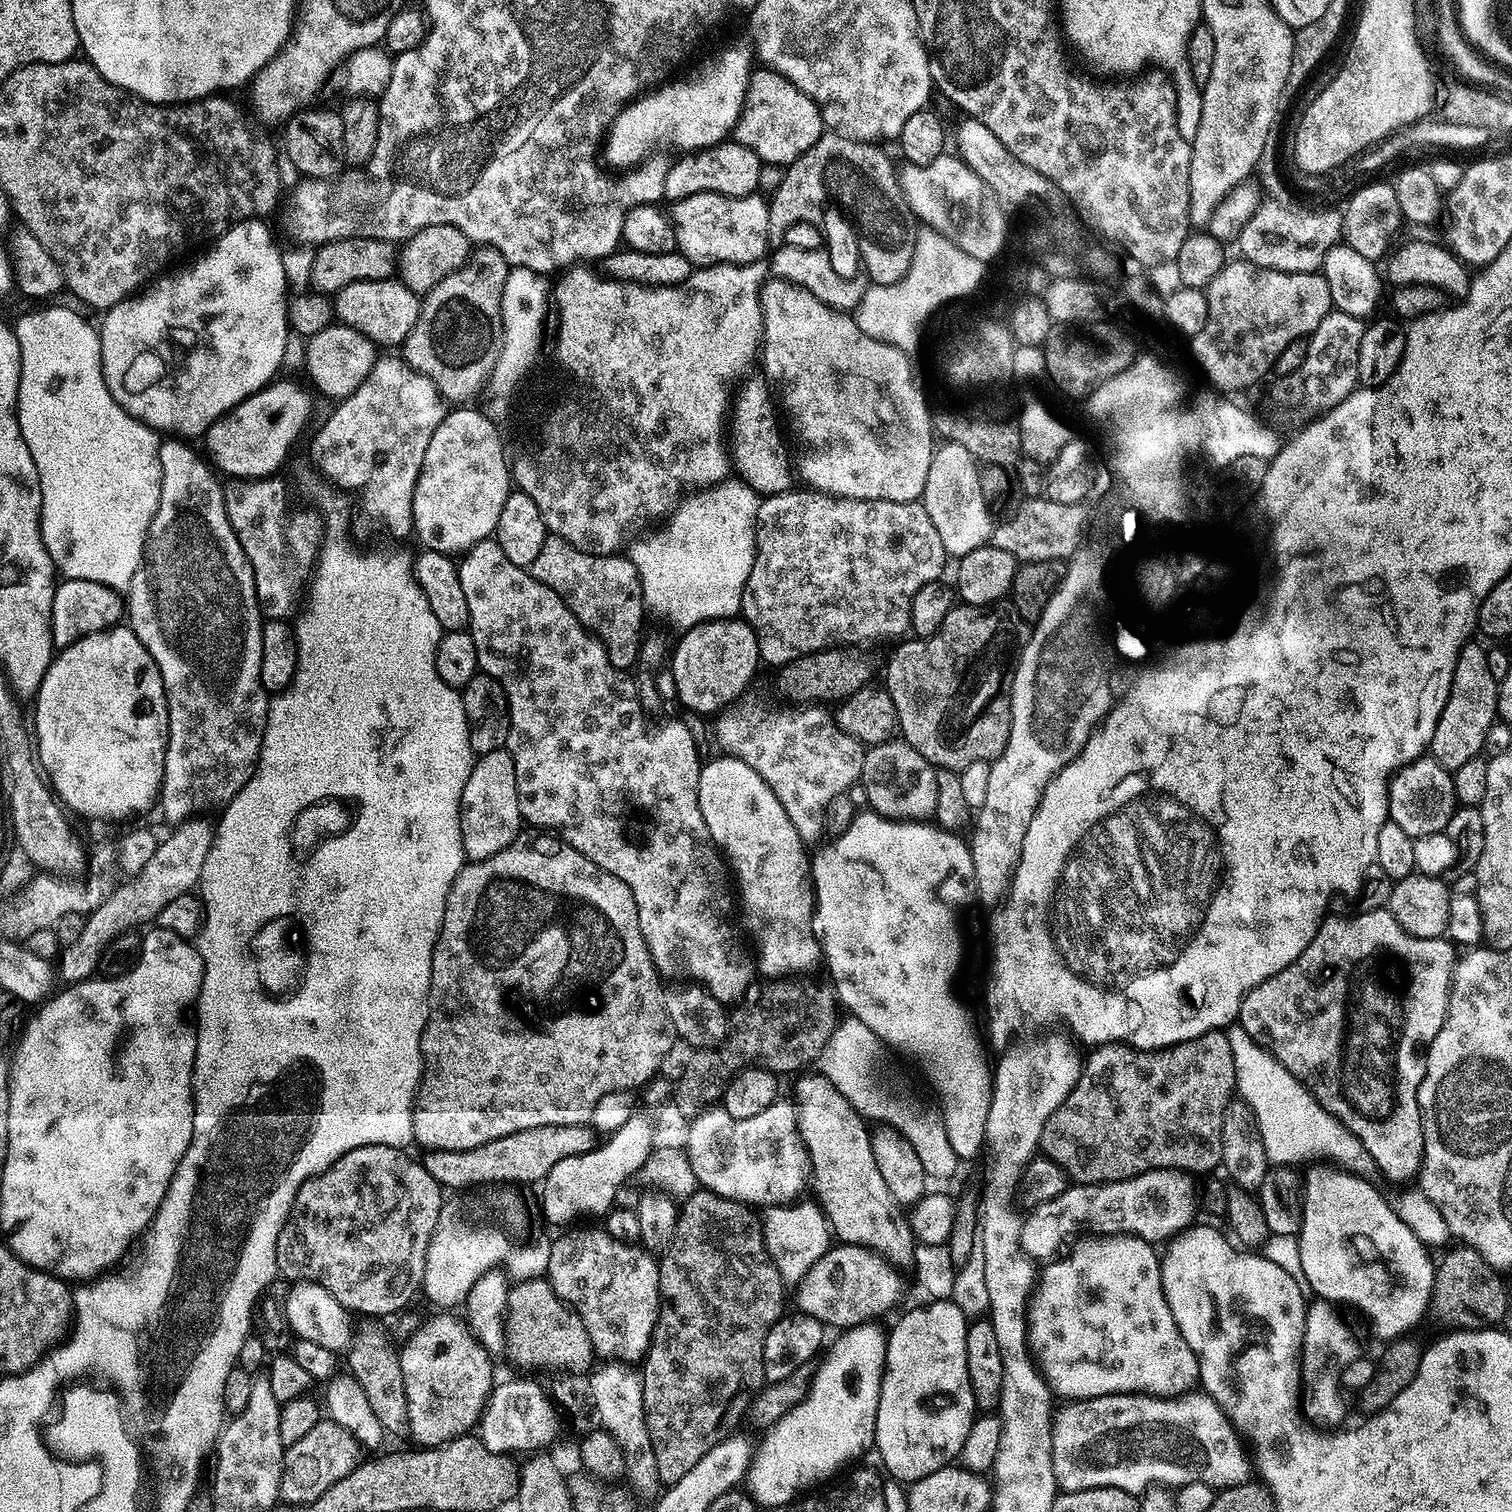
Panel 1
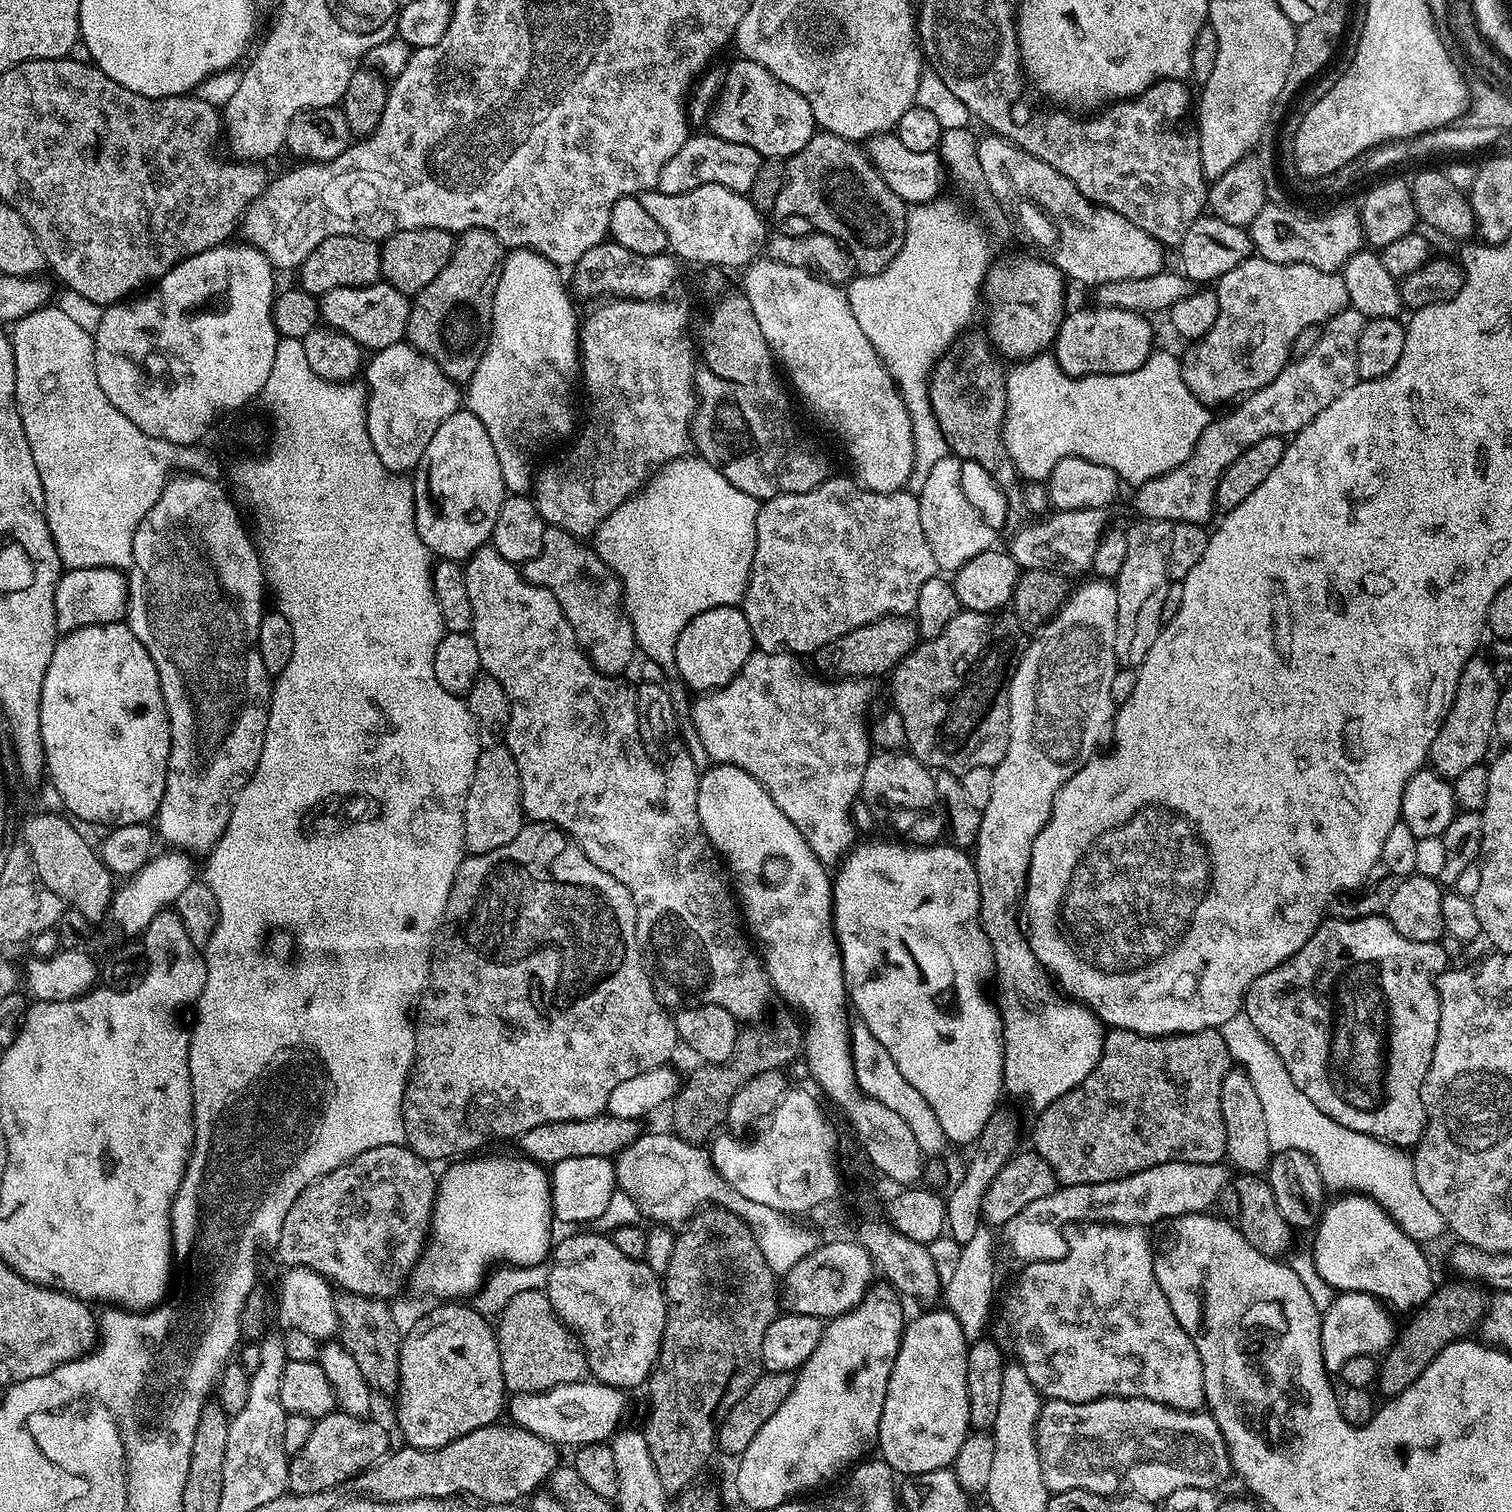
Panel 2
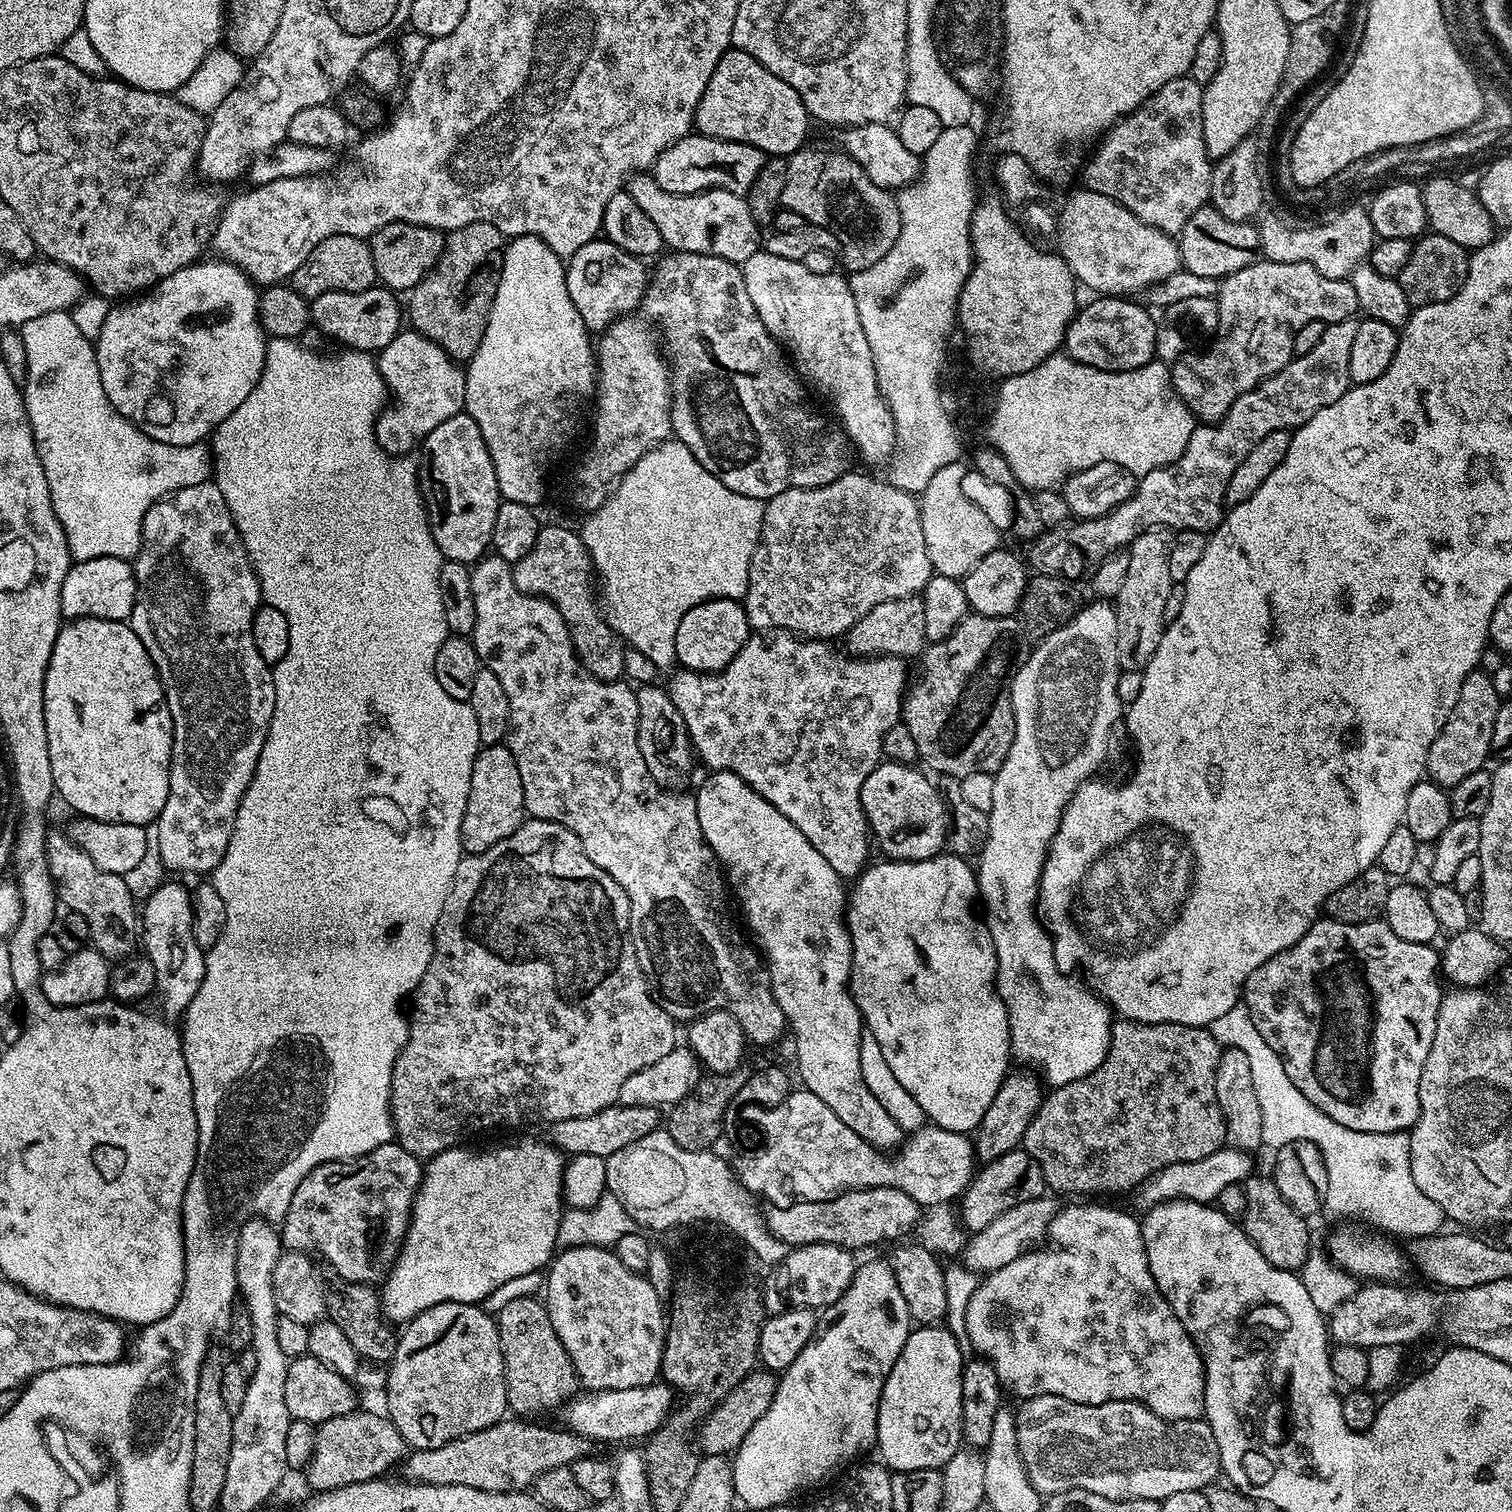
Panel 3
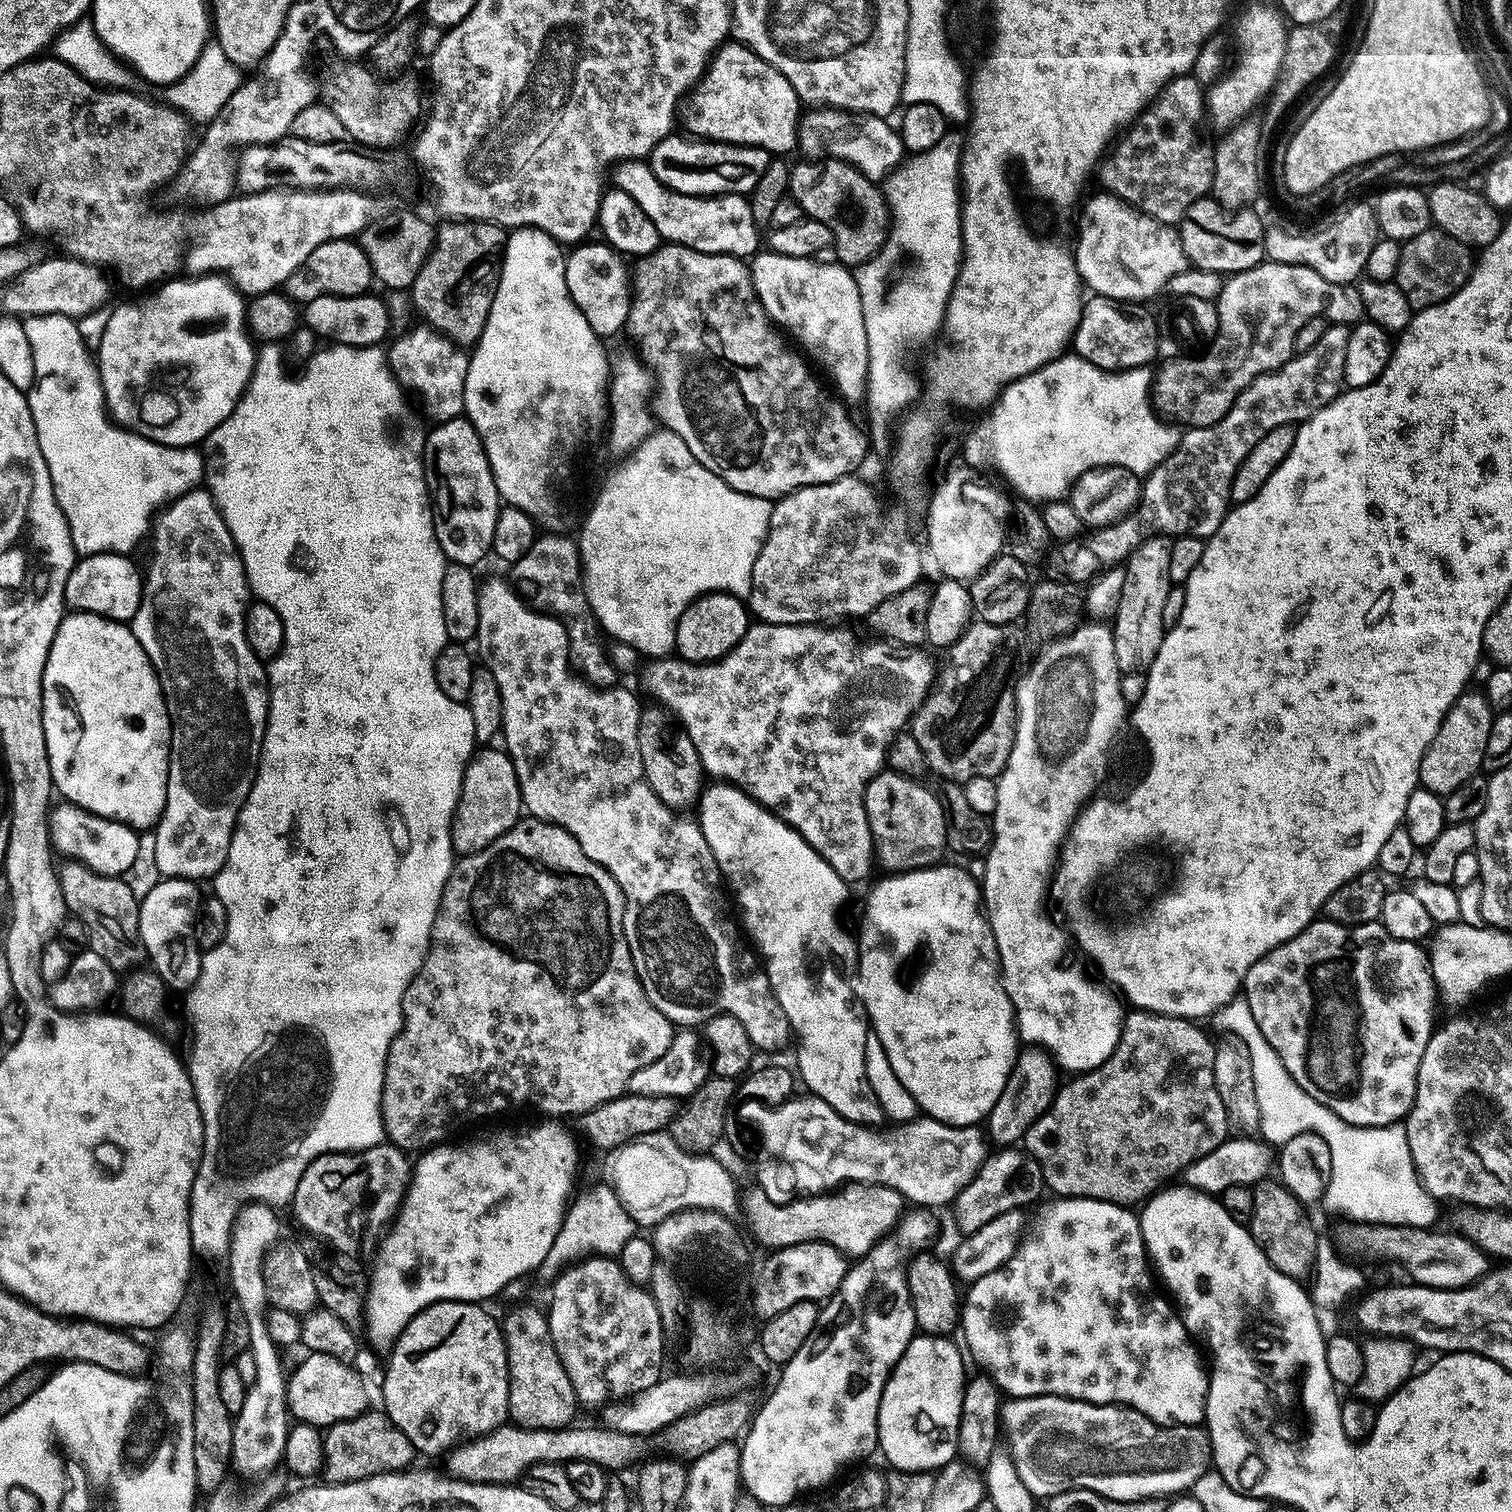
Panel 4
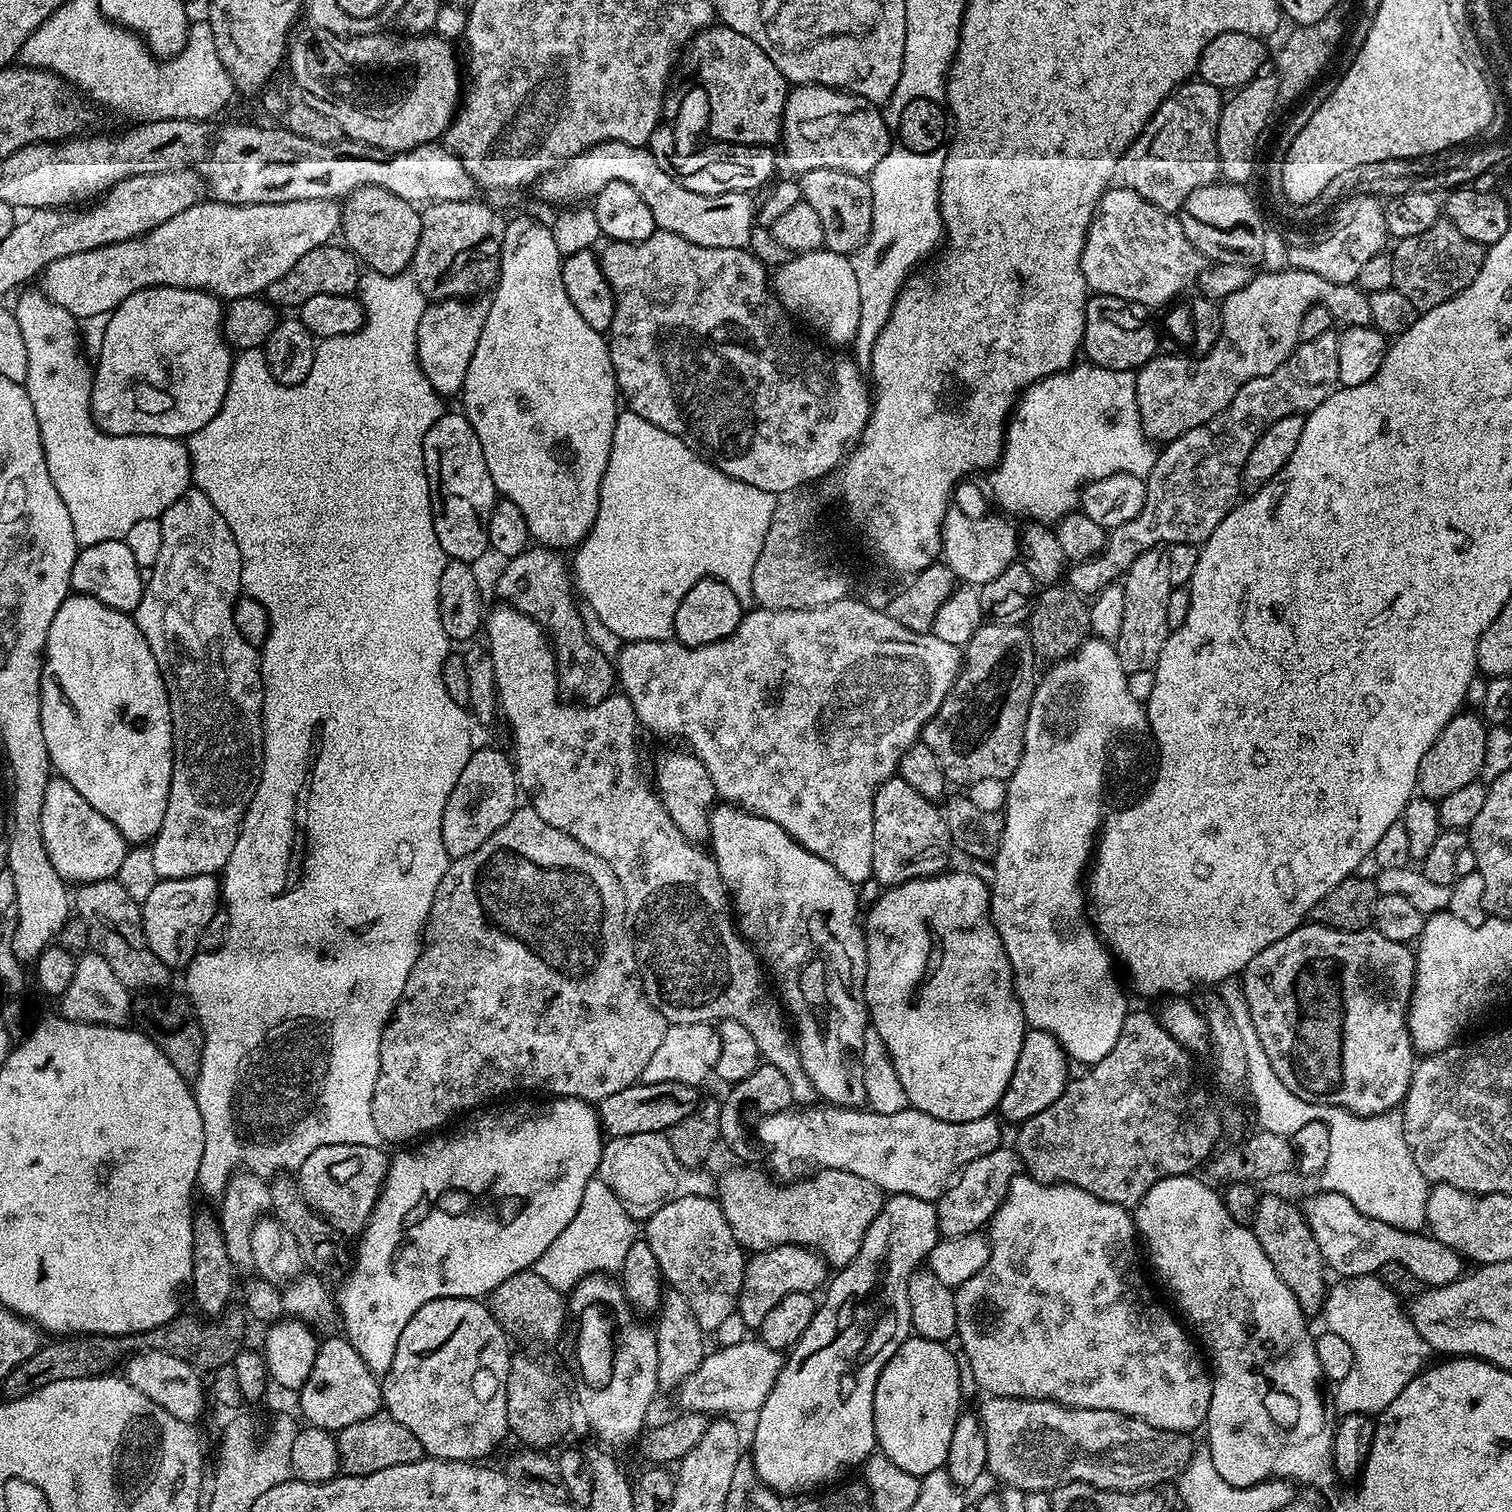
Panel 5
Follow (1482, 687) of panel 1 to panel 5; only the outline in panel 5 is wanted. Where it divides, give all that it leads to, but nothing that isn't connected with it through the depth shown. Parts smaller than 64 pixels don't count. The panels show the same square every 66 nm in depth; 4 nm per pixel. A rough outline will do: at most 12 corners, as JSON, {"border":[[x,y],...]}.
{"border":[[1453,716],[1418,766],[1421,797],[1438,802],[1482,770],[1488,728]]}

